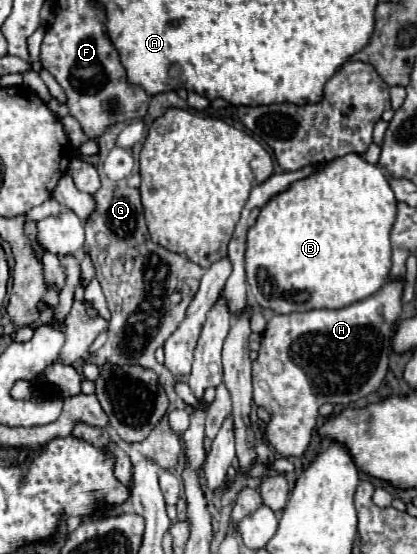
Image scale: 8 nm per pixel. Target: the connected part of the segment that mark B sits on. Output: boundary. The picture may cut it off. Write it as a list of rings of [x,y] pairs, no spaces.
[[[359,154],[319,164],[315,174],[293,182],[289,190],[275,196],[247,232],[245,260],[253,298],[261,308],[277,314],[293,314],[315,308],[339,310],[379,292],[391,270],[389,232],[395,224],[395,214],[397,200],[379,166],[365,162]]]

